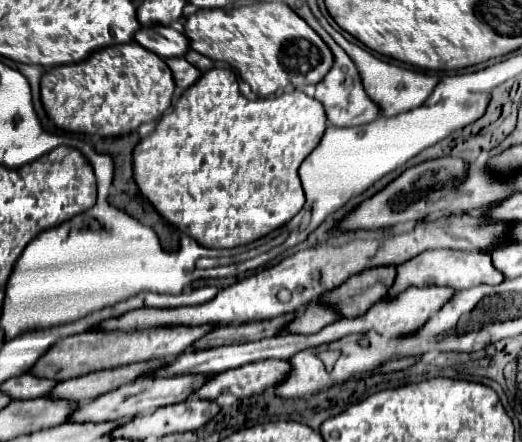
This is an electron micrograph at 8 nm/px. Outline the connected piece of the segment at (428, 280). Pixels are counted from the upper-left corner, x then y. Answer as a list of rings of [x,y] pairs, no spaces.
[[[433,249],[423,251],[421,255],[413,257],[411,261],[405,261],[403,265],[397,265],[397,279],[395,287],[389,289],[389,293],[399,293],[407,289],[409,285],[425,287],[425,285],[447,285],[455,291],[469,289],[481,283],[487,285],[499,285],[505,281],[505,275],[493,265],[491,255],[487,253],[469,253],[469,251],[449,251],[449,249]]]

